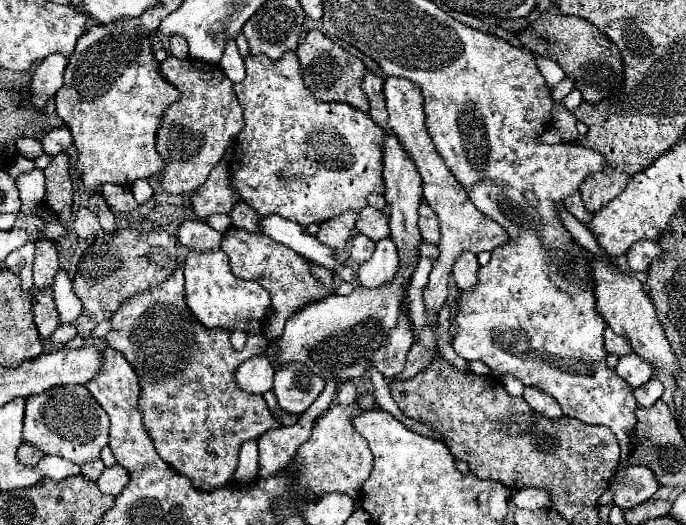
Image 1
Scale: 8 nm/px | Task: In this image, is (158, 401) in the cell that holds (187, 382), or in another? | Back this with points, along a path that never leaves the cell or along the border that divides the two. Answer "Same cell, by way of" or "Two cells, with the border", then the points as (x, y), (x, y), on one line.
Same cell, by way of (162, 388)

